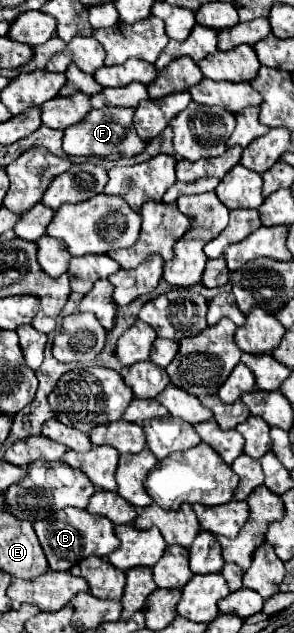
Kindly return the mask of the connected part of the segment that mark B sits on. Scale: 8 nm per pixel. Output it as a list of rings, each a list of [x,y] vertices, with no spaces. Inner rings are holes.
[[[65,507],[47,519],[37,519],[33,527],[45,551],[51,571],[69,571],[75,563],[79,563],[85,557],[91,557],[91,555],[107,557],[119,547],[119,539],[113,533],[113,523],[107,517],[91,515],[85,509]]]

